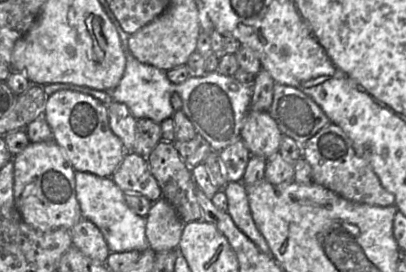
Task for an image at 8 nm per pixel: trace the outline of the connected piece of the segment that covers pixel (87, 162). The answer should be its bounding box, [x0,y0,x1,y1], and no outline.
[43,90,127,177]

